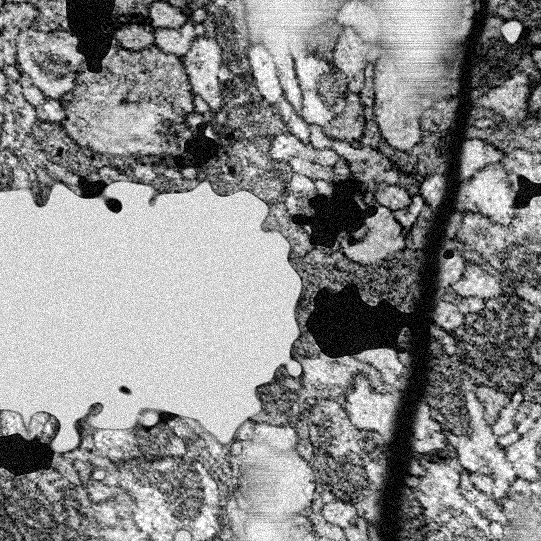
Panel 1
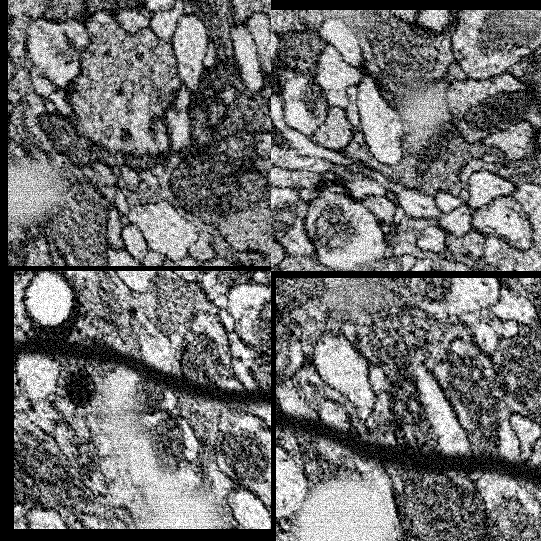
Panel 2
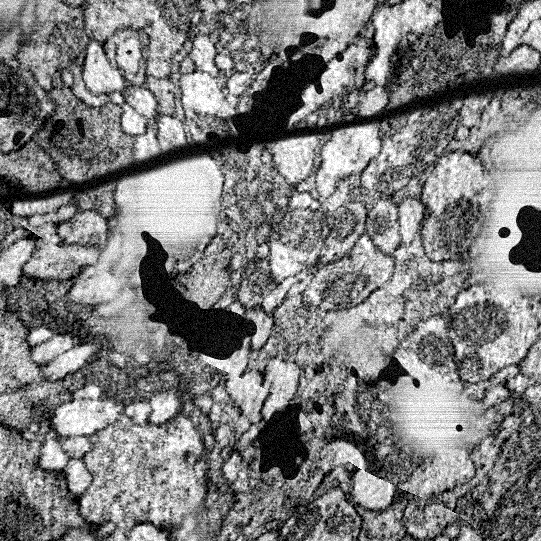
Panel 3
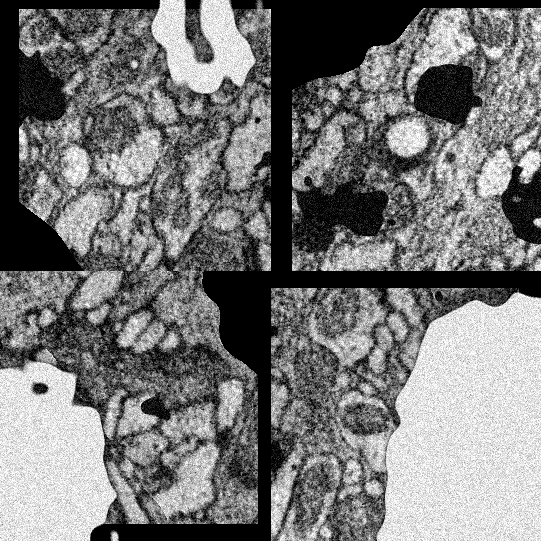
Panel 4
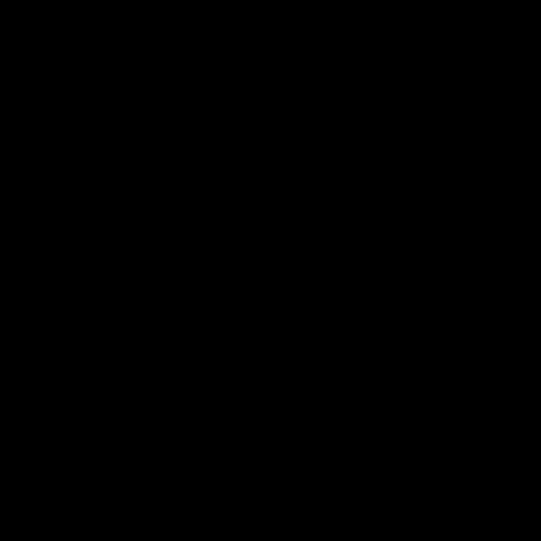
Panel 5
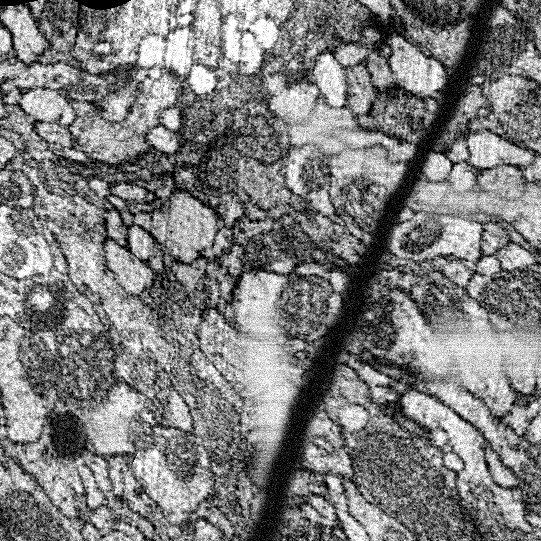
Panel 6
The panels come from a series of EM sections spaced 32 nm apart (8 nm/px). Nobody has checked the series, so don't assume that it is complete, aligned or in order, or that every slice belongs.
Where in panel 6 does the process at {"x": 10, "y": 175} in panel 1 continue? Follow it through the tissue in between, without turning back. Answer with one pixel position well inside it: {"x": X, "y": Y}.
{"x": 10, "y": 188}

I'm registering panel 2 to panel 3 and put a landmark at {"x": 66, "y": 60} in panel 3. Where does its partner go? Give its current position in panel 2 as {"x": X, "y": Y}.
{"x": 505, "y": 161}

